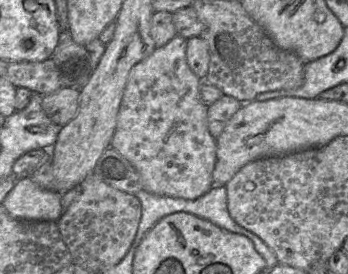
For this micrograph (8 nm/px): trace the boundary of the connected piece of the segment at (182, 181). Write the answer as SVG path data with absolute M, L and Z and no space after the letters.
M176 35L167 44L138 62L130 71L117 116L111 145L138 171L143 190L155 195L193 200L213 188L216 140L208 129L207 109L200 97L200 80L186 59L186 40Z

